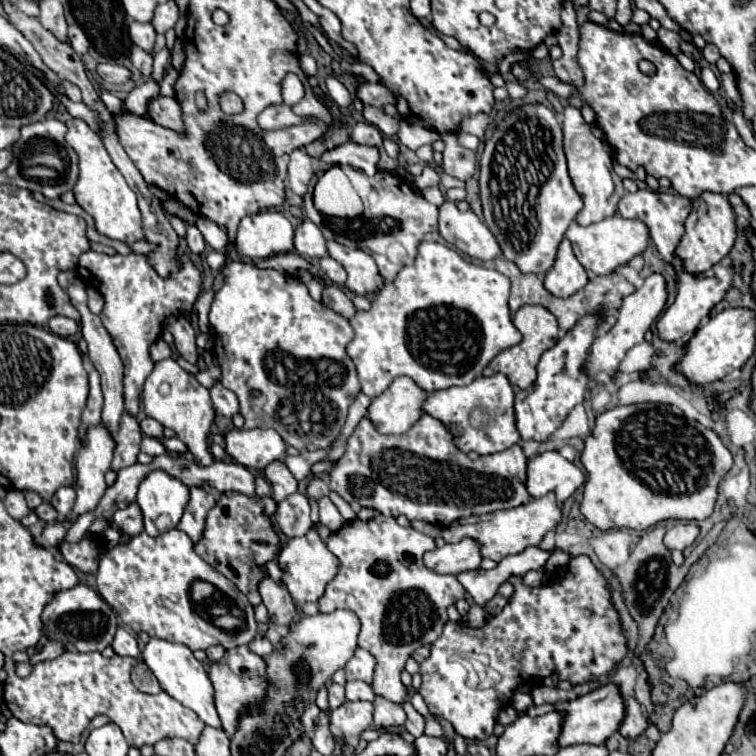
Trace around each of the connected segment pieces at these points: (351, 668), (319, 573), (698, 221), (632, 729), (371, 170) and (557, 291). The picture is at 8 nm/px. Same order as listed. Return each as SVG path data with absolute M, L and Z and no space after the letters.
M356 648L354 656L346 662L346 678L348 680L362 680L366 684L372 684L372 672L374 672L374 656L366 652L364 648Z
M309 499L310 507L314 509L311 512L313 525L306 536L300 538L290 538L278 552L276 560L278 566L282 570L282 584L286 586L286 590L290 592L290 596L294 598L296 604L306 604L306 602L316 602L322 594L326 584L336 576L338 572L338 560L336 556L326 548L324 540L316 534L314 525L319 524L318 502L314 499Z
M704 192L700 198L694 200L694 210L688 216L686 232L680 240L680 246L676 248L674 256L680 258L682 270L686 274L696 276L696 274L706 272L714 264L718 264L724 256L728 256L728 252L734 246L734 240L736 240L736 224L734 224L734 212L732 212L728 198L722 194Z
M622 694L622 698L624 698L624 704L626 704L626 714L624 714L624 720L622 720L618 732L620 732L624 738L636 738L636 736L640 736L640 734L646 730L648 722L646 722L646 718L642 716L640 704L638 704L632 696Z
M346 142L342 146L336 146L334 150L328 150L320 158L326 164L336 164L336 166L352 166L368 176L376 174L376 164L378 164L378 150L376 148L366 148L362 144Z
M564 238L558 248L556 262L552 270L546 274L544 288L556 298L570 298L572 294L582 290L586 284L588 284L586 270L576 260L570 242Z

